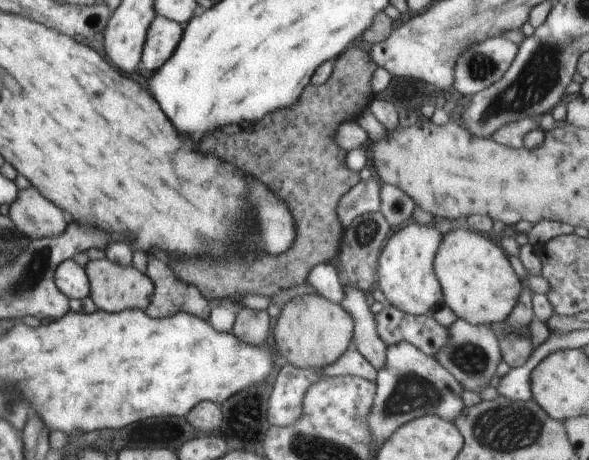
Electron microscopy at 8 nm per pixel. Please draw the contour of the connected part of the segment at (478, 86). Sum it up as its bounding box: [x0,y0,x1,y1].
[453,37,518,96]

